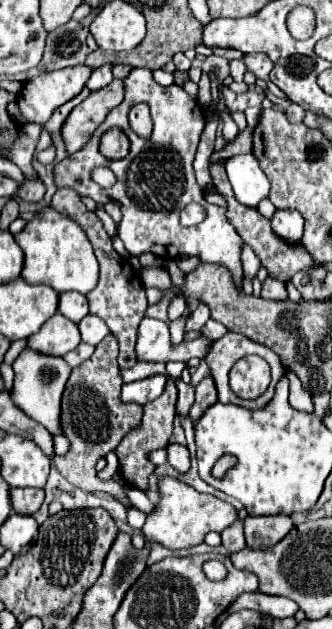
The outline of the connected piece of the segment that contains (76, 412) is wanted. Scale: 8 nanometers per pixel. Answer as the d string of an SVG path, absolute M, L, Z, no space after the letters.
M108 335L100 345L96 345L96 351L90 359L86 359L82 365L72 369L72 375L66 383L64 395L62 395L62 413L60 413L60 427L62 435L70 441L70 449L64 455L56 455L54 463L62 477L66 477L72 485L84 489L84 491L104 491L110 493L116 501L120 501L126 509L130 507L130 501L124 493L124 485L120 481L102 481L96 477L96 461L104 457L106 453L114 451L116 445L122 441L122 437L138 427L142 419L142 405L138 403L124 403L120 399L122 389L122 375L120 367L116 363L118 357L118 341L114 335Z

